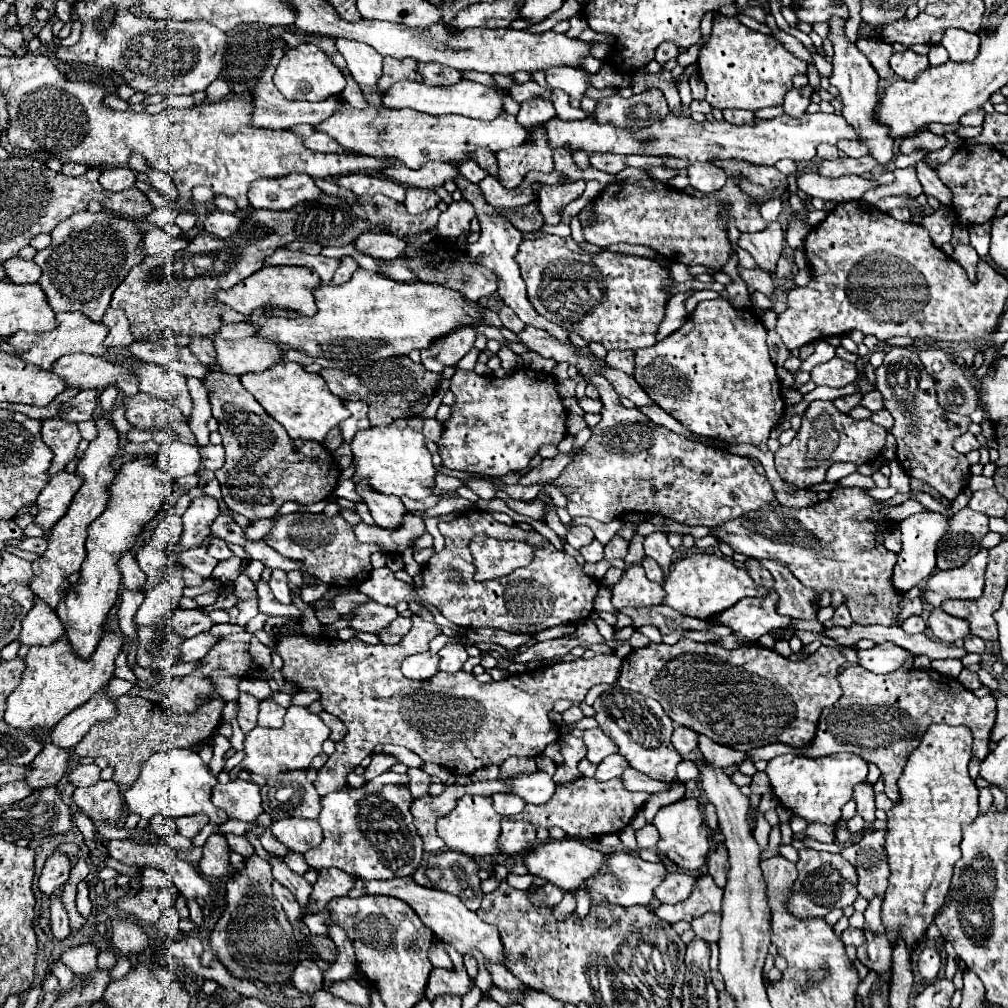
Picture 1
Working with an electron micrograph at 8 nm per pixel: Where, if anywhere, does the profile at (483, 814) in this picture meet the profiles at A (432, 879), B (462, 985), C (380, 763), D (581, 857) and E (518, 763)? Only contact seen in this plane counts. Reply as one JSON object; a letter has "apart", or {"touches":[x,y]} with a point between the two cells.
{"A":{"touches":[461,852]},"B":"apart","C":"apart","D":"apart","E":"apart"}

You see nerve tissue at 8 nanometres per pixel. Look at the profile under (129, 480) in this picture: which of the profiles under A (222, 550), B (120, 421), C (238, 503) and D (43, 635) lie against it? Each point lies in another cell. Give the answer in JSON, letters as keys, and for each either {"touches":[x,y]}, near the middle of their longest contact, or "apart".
{"A":"apart","B":"apart","C":"apart","D":{"touches":[59,620]}}

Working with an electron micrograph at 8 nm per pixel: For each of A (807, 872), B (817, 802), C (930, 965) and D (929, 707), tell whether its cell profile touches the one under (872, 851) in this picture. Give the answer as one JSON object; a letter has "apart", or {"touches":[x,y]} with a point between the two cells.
{"A":{"touches":[855,870]},"B":"apart","C":"apart","D":"apart"}

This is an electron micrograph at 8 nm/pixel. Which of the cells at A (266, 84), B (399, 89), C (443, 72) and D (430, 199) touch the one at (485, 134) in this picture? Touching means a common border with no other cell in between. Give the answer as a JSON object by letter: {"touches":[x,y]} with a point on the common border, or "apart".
{"A":{"touches":[332,114]},"B":{"touches":[442,114]},"C":"apart","D":"apart"}

